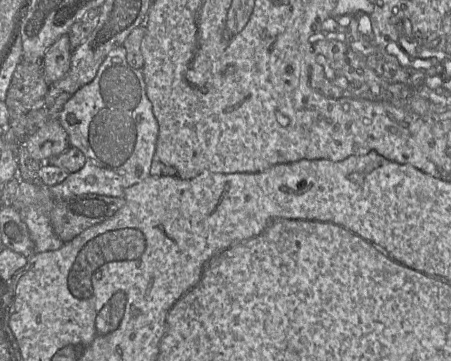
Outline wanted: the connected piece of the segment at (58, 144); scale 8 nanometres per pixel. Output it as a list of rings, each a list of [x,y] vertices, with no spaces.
[[[52,119],[44,123],[25,140],[30,156],[41,163],[57,156],[70,147],[68,134],[59,122]]]

